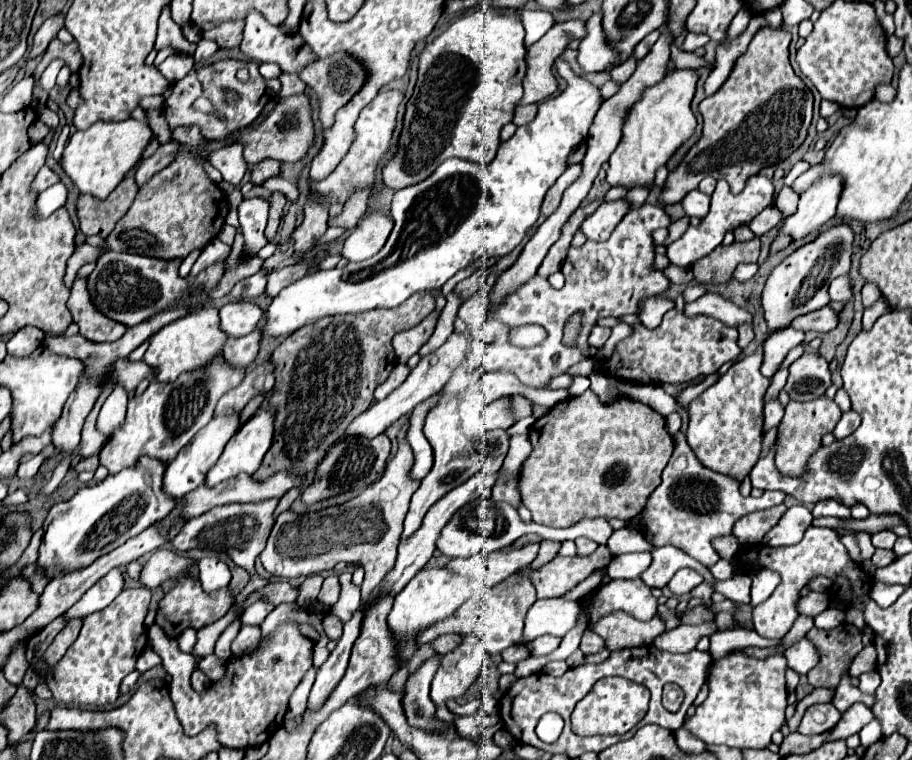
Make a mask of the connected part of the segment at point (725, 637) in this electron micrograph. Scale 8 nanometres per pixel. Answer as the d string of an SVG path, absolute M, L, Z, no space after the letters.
M737 628L718 631L710 637L710 654L714 660L738 649L746 647L773 647L778 645L778 640L767 639L759 636L754 629Z

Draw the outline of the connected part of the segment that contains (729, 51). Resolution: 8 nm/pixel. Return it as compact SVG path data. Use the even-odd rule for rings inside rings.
M757 16L757 18L751 18L749 26L745 28L743 34L739 34L739 38L735 38L731 44L721 44L717 48L717 58L715 58L715 68L711 70L709 78L705 80L705 94L715 94L723 82L729 78L731 70L733 70L733 64L737 60L737 56L741 56L745 50L747 50L747 44L753 40L757 28L765 28L769 26L765 16Z

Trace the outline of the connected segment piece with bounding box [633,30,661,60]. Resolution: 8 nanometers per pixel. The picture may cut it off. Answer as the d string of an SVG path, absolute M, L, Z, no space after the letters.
M655 30L655 32L651 32L651 34L647 34L639 44L637 44L637 48L635 48L635 52L633 52L633 56L637 58L637 60L641 60L641 58L645 58L647 54L649 54L649 50L651 50L651 46L657 42L657 38L659 38L659 30Z

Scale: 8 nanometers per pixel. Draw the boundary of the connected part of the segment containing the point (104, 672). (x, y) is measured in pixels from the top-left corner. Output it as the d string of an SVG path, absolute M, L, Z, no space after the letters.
M147 588L123 590L105 610L83 620L83 628L75 644L49 672L47 684L59 704L73 706L107 706L115 704L121 680L133 672L133 664L147 644L147 628L143 624L151 592Z

